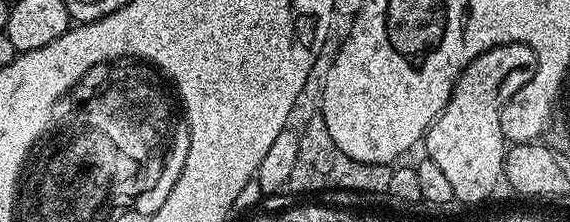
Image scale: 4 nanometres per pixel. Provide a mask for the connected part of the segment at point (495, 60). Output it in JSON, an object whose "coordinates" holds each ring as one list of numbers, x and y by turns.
{"coordinates":[[516,41,488,49,457,76,449,102,429,126,423,146,424,156,439,163,458,202,477,205,496,191,497,184,502,184,507,142,501,130,501,113,536,70,535,51]]}

